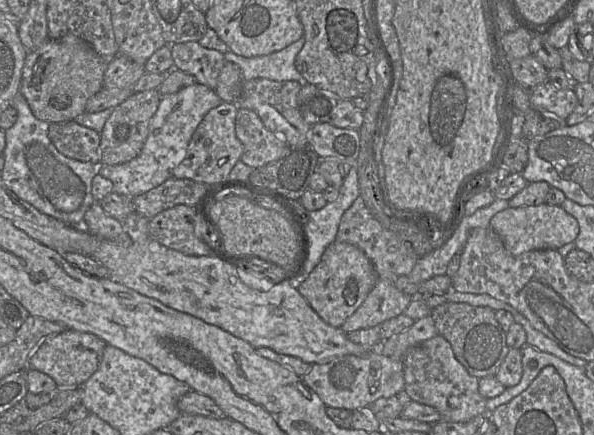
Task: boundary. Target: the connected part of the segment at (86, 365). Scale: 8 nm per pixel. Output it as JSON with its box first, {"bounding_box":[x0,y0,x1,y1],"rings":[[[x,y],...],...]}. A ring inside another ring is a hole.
{"bounding_box":[27,329,107,387],"rings":[[[65,329],[45,338],[33,351],[27,369],[34,369],[50,376],[58,387],[82,386],[98,369],[107,343],[100,337],[86,332]]]}

